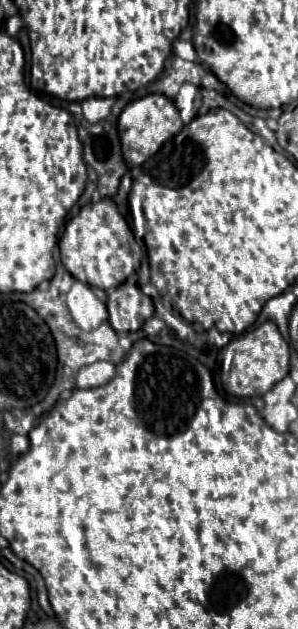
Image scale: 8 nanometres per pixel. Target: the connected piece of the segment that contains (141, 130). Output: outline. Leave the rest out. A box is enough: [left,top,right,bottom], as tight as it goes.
[117,93,183,167]

